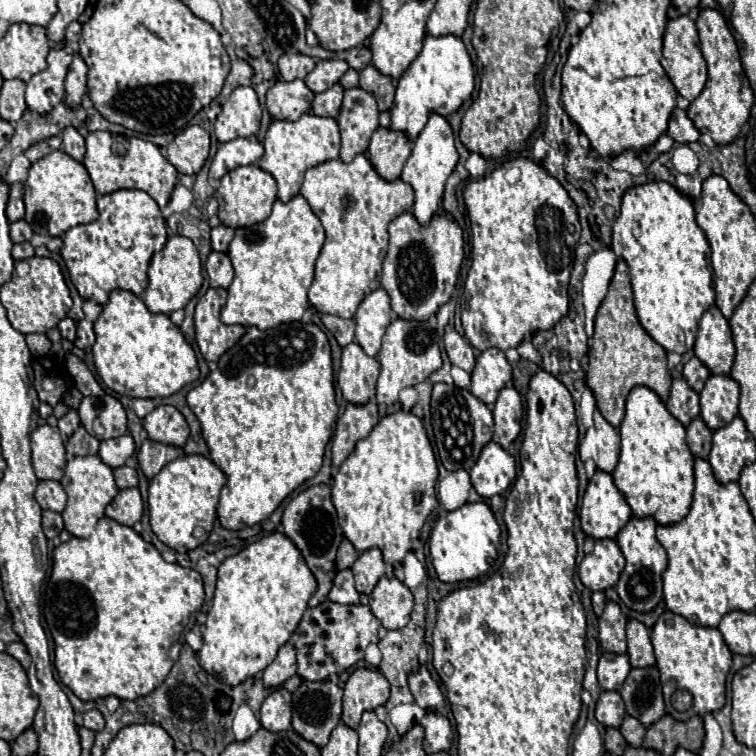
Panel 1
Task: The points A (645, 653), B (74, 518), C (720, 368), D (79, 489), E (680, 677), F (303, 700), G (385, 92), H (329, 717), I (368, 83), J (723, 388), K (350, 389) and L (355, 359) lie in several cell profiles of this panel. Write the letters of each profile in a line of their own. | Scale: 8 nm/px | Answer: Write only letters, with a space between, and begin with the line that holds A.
A
B D
C
E
F H
G I
J
K L

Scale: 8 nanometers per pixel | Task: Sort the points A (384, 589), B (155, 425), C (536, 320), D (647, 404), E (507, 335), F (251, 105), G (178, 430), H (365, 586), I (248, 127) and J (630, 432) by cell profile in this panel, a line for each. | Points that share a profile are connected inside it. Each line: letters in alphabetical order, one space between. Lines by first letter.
A
B G
C E
D J
F I
H

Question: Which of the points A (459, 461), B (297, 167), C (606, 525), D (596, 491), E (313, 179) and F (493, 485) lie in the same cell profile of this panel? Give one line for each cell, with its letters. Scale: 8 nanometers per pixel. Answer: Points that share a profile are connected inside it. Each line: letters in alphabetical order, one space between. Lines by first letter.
A
B
C D
E
F

